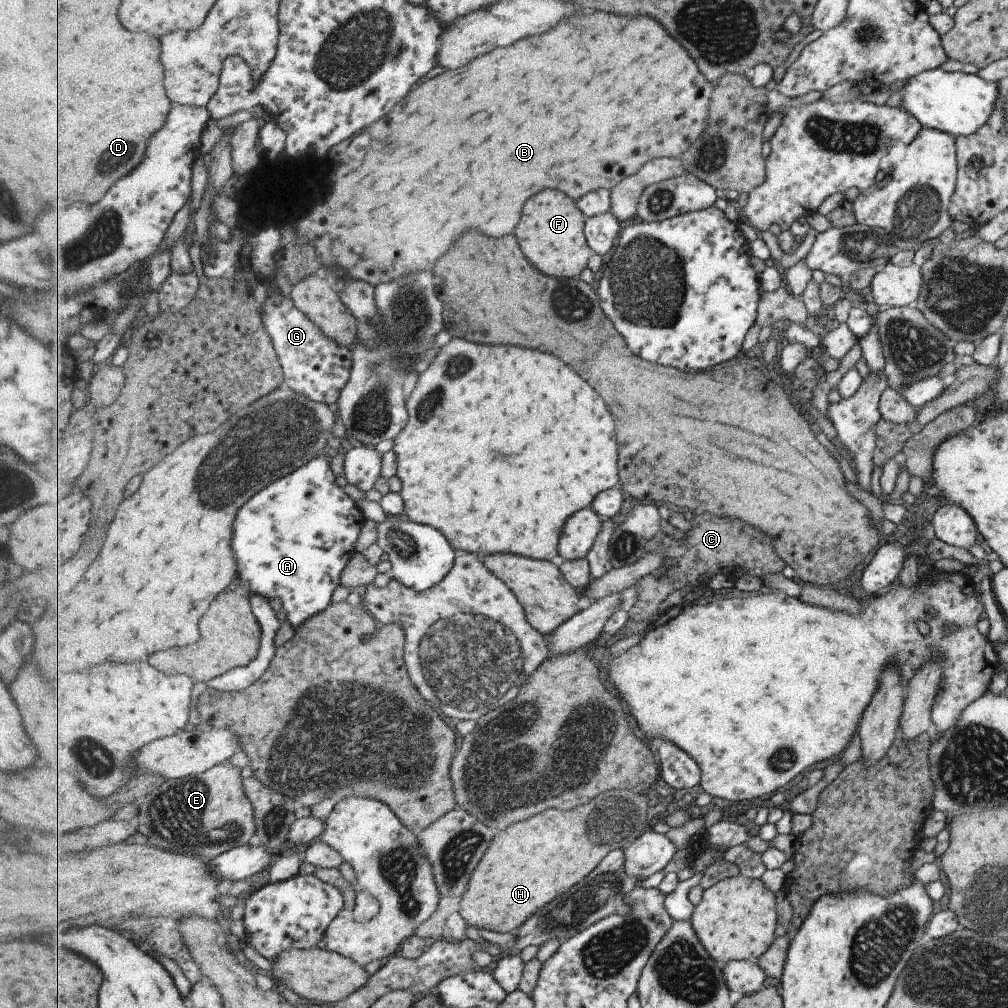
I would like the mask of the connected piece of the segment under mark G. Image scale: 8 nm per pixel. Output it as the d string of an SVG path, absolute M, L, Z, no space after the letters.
M274 281L266 291L267 298L261 308L263 326L271 336L271 342L277 351L279 362L283 367L284 382L295 392L309 396L319 404L337 404L342 390L351 380L351 370L354 367L353 352L347 346L331 340L319 324L305 312L301 312L290 297L285 297L276 287Z

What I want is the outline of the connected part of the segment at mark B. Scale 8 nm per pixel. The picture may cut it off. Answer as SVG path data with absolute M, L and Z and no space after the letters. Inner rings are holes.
M593 12L583 18L569 18L569 22L559 24L559 28L553 28L543 36L525 38L509 48L497 48L497 50L473 60L471 64L467 64L467 68L447 70L445 74L441 74L437 78L421 82L419 88L415 88L415 92L411 96L407 96L407 100L403 100L403 104L399 108L395 108L395 112L391 112L391 116L387 116L387 120L379 120L379 124L373 124L371 128L359 132L359 136L369 136L371 144L389 144L389 146L371 146L369 144L367 154L363 158L359 158L359 156L349 154L349 148L353 146L353 140L357 142L357 136L339 144L339 148L335 148L335 152L331 152L331 162L335 166L335 178L337 178L333 192L329 194L325 204L317 204L313 208L313 212L307 218L303 218L295 228L301 236L309 238L315 244L319 256L323 258L323 266L347 270L347 274L345 274L347 280L349 280L349 272L351 272L355 278L365 280L376 287L383 282L393 282L393 280L403 278L405 272L433 270L437 260L443 258L455 246L455 242L469 230L487 232L487 236L495 236L495 238L513 234L517 224L521 222L525 202L541 190L547 190L547 188L563 190L571 198L577 200L594 190L615 188L622 180L639 172L645 164L656 158L681 159L681 156L687 152L687 148L691 148L691 144L695 144L699 140L699 136L703 136L703 132L707 130L714 86L715 84L703 74L690 52L687 52L687 49L683 48L683 45L671 36L669 30L653 16L621 16L621 14L609 16L607 12ZM595 68L599 68L599 76L607 78L605 94L603 94L603 80L589 78L589 76L595 76Z

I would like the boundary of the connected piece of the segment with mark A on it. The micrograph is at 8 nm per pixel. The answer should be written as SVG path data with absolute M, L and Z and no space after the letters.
M321 455L309 460L305 466L275 480L253 496L237 515L233 545L235 560L239 560L240 588L261 594L269 600L279 598L286 611L286 620L299 630L307 620L324 611L331 604L335 590L341 585L341 574L349 560L357 553L357 540L365 526L363 510L339 486L331 466L331 457Z

